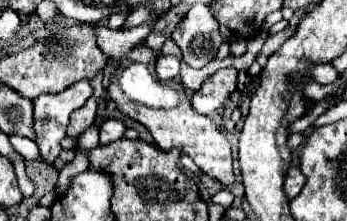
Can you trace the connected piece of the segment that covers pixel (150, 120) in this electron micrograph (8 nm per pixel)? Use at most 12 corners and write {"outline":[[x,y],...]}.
{"outline":[[109,84],[123,116],[143,124],[155,144],[187,154],[223,186],[233,182],[229,140],[191,108],[151,110]]}

